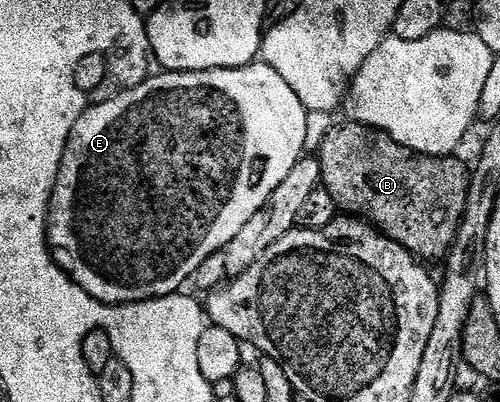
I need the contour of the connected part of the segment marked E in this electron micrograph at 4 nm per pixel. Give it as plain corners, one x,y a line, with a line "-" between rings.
262,61
253,62
247,67
214,67
211,71
163,71
162,73
155,73
141,85
120,90
119,94
114,95
109,101
104,103
96,102
94,105
88,106
87,110
81,113
77,125
73,125
73,133
65,145
63,164
51,194
49,242
56,263
59,264
62,271
71,276
71,280
74,283
81,289
85,289
85,293
89,293
94,299
102,303
110,303
112,305
145,303
149,299
160,299
166,295
176,294
182,288
179,286
182,283
186,284
190,280
191,275
197,273
197,269
201,269
201,261
205,261
205,257
213,257
213,253
224,250
227,243
233,241
233,237
237,237
237,233
241,233
241,229
245,229
245,225
249,225
249,221
253,221
253,217
267,204
269,197
277,189
277,185
281,185
281,181
285,181
285,177
289,177
293,165
297,165
300,159
304,158
305,151
303,151
303,146
307,143
307,119
309,119
309,113
301,105
297,93
293,93
293,89
289,89
289,85
285,85
285,77
281,77
281,73
277,73
277,69
273,69
269,64

